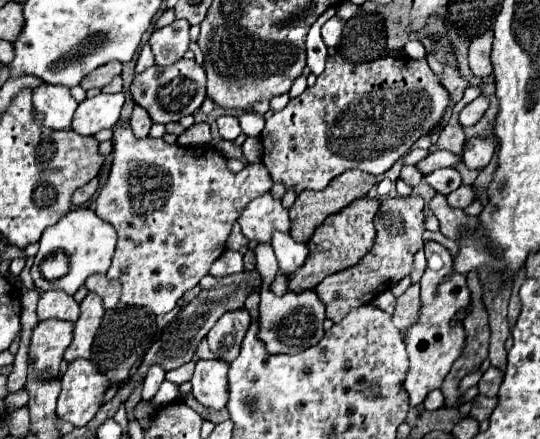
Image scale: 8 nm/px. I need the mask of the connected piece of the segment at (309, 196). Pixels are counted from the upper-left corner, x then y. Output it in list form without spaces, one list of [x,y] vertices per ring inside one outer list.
[[[347,170],[347,172],[343,172],[341,176],[337,176],[335,180],[331,180],[329,186],[327,186],[325,190],[321,190],[321,192],[303,190],[303,192],[297,196],[293,208],[289,210],[289,216],[291,216],[291,236],[293,236],[293,240],[303,242],[303,244],[309,242],[309,238],[311,238],[313,232],[315,232],[315,228],[321,226],[327,216],[337,214],[343,206],[349,206],[353,200],[367,196],[367,192],[369,192],[377,182],[379,182],[377,176],[371,176],[371,174],[359,172],[359,170]]]

